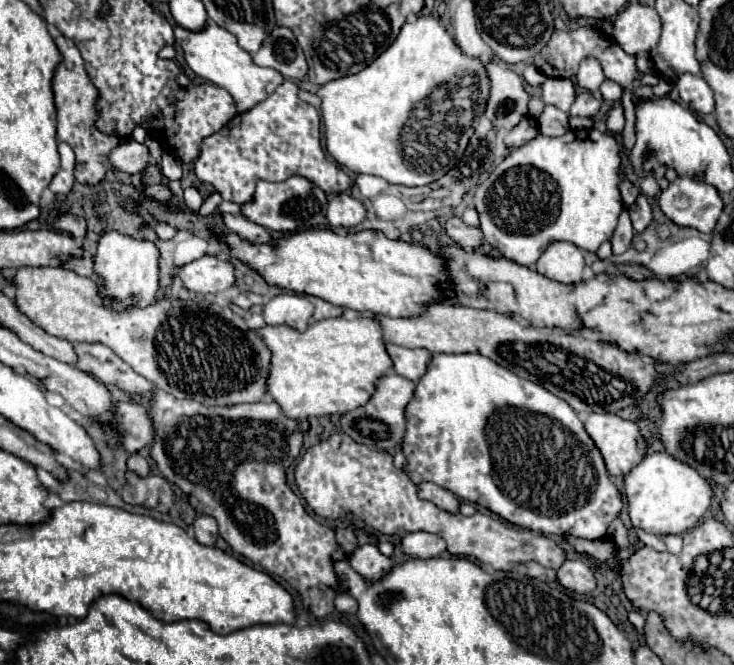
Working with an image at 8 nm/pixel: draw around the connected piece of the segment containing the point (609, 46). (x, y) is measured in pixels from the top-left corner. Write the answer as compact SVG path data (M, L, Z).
M578 26L574 30L554 30L552 40L534 58L534 66L550 78L574 78L578 72L580 60L586 56L594 56L602 64L606 78L622 86L628 86L638 76L636 57L624 54L622 48L618 48L618 44L614 44L614 40L606 36L602 30L598 30L596 26Z

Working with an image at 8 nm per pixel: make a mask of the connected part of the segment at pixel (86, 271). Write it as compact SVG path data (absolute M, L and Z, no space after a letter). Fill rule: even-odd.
M84 256L70 258L66 264L62 264L62 268L74 270L80 276L94 276L94 268L92 268L92 258L90 256L88 258L84 258Z

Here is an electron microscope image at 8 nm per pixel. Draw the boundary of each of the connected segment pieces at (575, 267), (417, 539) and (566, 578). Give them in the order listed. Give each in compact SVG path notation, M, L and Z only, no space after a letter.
M554 242L536 262L536 270L556 282L576 284L582 280L584 256L582 250L570 242Z
M412 532L402 538L400 548L412 558L436 558L446 552L446 542L430 532Z
M566 560L560 568L558 568L558 582L572 592L578 594L588 594L596 588L596 580L592 570L582 562L582 560Z

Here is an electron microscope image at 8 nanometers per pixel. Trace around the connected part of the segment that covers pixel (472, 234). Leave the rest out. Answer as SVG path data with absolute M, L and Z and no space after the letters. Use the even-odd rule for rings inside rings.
M450 218L444 228L446 228L448 236L450 236L456 244L460 244L462 248L478 248L478 246L484 244L484 240L482 240L482 230L464 224L460 218Z

